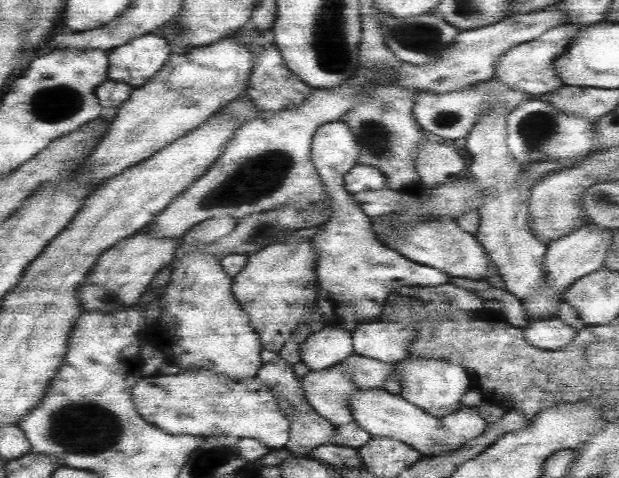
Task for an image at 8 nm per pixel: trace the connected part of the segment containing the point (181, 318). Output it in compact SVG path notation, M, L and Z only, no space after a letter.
M291 199L289 203L281 203L271 211L243 217L231 233L211 243L181 241L173 255L173 263L169 265L173 269L173 281L167 285L159 301L159 321L163 327L167 327L165 335L169 341L163 345L165 353L169 353L177 365L185 363L181 365L185 369L207 369L217 375L223 373L239 379L255 377L265 365L261 361L261 351L265 345L255 327L251 327L251 315L235 297L233 277L221 267L221 261L229 255L255 255L263 251L263 247L273 245L279 237L289 235L289 231L293 233L299 229L313 229L319 225L323 227L331 221L331 215L331 199L317 203Z

